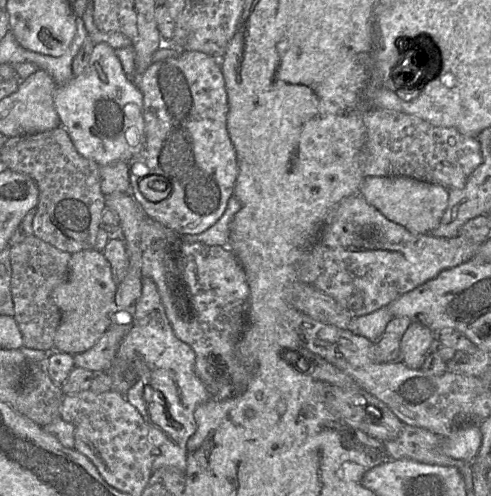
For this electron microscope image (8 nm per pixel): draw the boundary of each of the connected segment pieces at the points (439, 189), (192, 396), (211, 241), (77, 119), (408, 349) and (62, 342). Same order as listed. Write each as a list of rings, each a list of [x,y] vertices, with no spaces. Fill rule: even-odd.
[[[406,176],[366,177],[360,195],[388,220],[415,234],[429,234],[439,225],[449,198],[443,186]]]
[[[140,302],[136,304],[134,325],[124,337],[117,353],[117,358],[130,362],[137,373],[137,382],[125,393],[126,400],[141,414],[149,427],[149,438],[153,446],[153,472],[165,466],[176,468],[185,473],[187,468],[187,442],[197,430],[194,417],[196,408],[209,400],[205,385],[195,371],[195,352],[174,333],[163,306],[142,308]]]
[[[235,195],[228,201],[224,214],[214,225],[200,234],[181,235],[188,242],[199,242],[210,246],[226,247],[229,245],[231,223],[240,210],[241,205]]]
[[[105,42],[94,45],[89,64],[85,72],[74,77],[66,84],[58,84],[54,96],[54,105],[63,126],[68,132],[76,150],[85,158],[93,160],[99,166],[114,161],[131,160],[145,142],[145,123],[143,95],[134,84],[132,77],[125,74],[116,50]]]
[[[412,320],[401,337],[399,361],[411,369],[421,369],[436,334],[418,320]]]
[[[88,249],[71,254],[66,280],[50,295],[61,315],[54,337],[56,351],[75,355],[89,350],[96,344],[111,325],[117,287],[111,265],[103,251]]]

